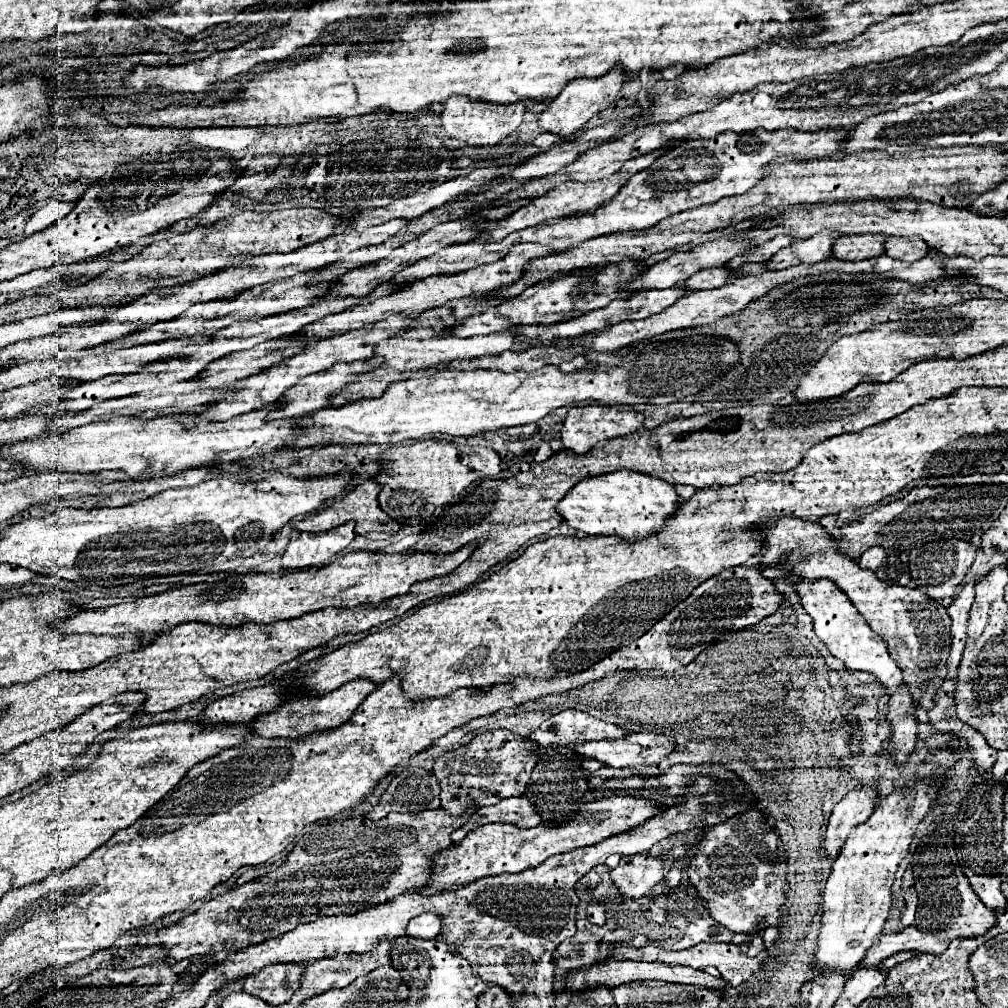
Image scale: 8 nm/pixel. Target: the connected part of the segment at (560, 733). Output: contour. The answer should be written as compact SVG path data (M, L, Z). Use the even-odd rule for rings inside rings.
M564 710L552 718L548 718L538 730L528 736L530 740L538 742L540 746L550 744L584 744L592 740L622 740L630 732L626 728L608 724L600 718L590 716L588 712L578 710Z

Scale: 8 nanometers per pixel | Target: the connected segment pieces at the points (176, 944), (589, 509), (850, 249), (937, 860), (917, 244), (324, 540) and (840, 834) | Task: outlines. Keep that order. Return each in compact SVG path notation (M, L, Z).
M470 802L462 816L450 816L444 808L436 808L418 814L390 812L378 822L346 818L306 826L280 868L236 886L212 898L180 922L160 928L160 946L168 952L170 962L188 960L196 954L242 950L282 936L294 924L336 914L358 914L364 908L394 900L404 892L420 890L432 876L432 856L452 844L450 834L468 822L476 810L476 804Z
M616 470L576 484L556 506L564 522L588 536L618 536L622 542L638 542L654 536L678 510L680 494L672 484L632 472Z
M860 234L860 236L840 236L836 240L832 256L840 260L866 260L872 256L884 254L884 240L882 234Z
M936 828L932 832L926 832L920 838L918 846L914 846L912 866L914 888L918 892L914 924L910 924L902 932L886 934L876 944L872 944L870 952L866 952L866 960L862 960L866 964L880 964L884 958L898 952L942 954L948 948L950 940L984 936L992 926L996 926L996 914L990 912L978 900L978 896L974 896L974 890L970 888L970 882L966 880L966 874L958 864L958 856L948 836L948 830Z
M890 236L886 240L886 256L890 256L890 258L914 262L914 260L922 260L924 256L928 256L932 252L934 252L934 248L930 248L922 238L896 238L896 236Z
M342 524L328 532L300 532L296 540L292 540L282 556L282 566L290 570L302 570L310 566L328 564L338 552L342 552L354 540L354 524Z
M856 786L834 806L824 832L824 850L826 854L830 852L834 860L838 858L838 852L846 842L846 838L852 834L852 830L872 814L874 798L876 798L874 786Z

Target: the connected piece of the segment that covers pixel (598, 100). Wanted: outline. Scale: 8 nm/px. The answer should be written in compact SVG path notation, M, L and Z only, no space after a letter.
M614 68L614 72L606 74L606 76L600 76L598 80L586 80L586 78L578 78L578 80L572 80L564 92L560 92L548 106L546 110L538 116L538 126L544 130L544 132L552 132L552 134L558 134L558 136L572 136L576 134L592 116L600 114L602 110L606 110L618 96L620 88L624 84L624 76L622 76L622 68Z

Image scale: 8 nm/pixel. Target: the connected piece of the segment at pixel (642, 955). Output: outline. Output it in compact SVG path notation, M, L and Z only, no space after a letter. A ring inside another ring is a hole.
M702 942L702 944L696 944L692 948L686 948L686 950L662 950L662 948L618 948L616 952L612 952L610 958L616 958L616 960L646 960L646 962L666 962L666 964L682 964L682 966L690 966L690 968L696 968L696 970L702 970L704 966L714 966L720 970L722 978L730 984L730 986L742 986L744 982L750 982L752 974L758 972L766 960L768 952L762 952L760 956L756 958L748 958L744 954L738 952L738 948L734 944L726 944L726 942Z

